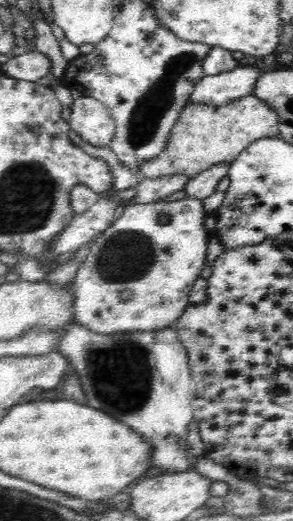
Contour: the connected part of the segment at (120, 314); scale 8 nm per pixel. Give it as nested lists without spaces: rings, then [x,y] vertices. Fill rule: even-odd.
[[[196,197],[191,199],[164,201],[157,200],[147,203],[131,203],[124,207],[109,229],[105,229],[99,237],[94,239],[94,243],[87,255],[87,257],[79,265],[77,275],[75,275],[74,285],[72,287],[74,292],[74,319],[73,321],[95,333],[121,333],[121,332],[152,332],[153,330],[172,327],[185,308],[189,305],[187,296],[193,287],[193,283],[199,279],[201,271],[203,271],[203,264],[205,264],[205,257],[207,255],[207,244],[211,234],[205,231],[205,205],[202,200]],[[168,214],[169,223],[164,225],[160,221],[161,215]]]

